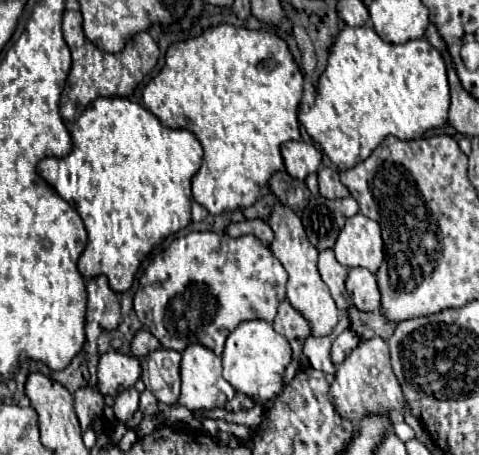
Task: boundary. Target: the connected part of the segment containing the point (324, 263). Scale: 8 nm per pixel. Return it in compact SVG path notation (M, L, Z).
M327 249L327 251L321 251L319 253L319 275L321 279L325 281L325 285L329 287L331 291L331 297L335 299L337 303L337 309L341 313L347 311L347 307L351 305L351 297L349 293L345 291L345 279L347 279L347 267L343 267L335 255L333 255L333 249Z

